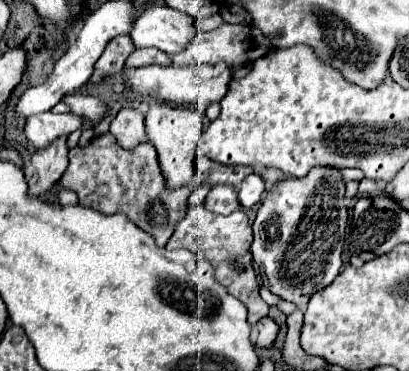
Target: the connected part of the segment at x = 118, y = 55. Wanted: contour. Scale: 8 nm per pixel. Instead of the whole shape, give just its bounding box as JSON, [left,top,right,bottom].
[88,35,134,83]

